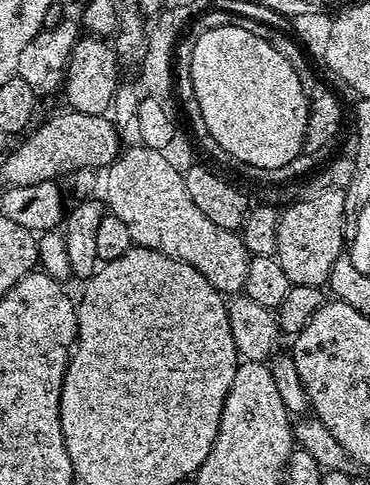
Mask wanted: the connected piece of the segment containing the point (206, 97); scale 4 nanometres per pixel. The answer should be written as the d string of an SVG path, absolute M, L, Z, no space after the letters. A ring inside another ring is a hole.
M241 27L207 29L207 33L193 39L191 81L203 121L207 121L211 137L219 141L230 160L238 159L249 167L258 167L262 173L268 173L294 160L303 151L309 99L303 93L303 85L299 85L295 69L291 69L291 61L287 61L287 57L283 57L279 49L273 49L266 40Z

